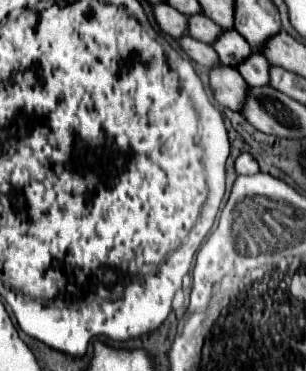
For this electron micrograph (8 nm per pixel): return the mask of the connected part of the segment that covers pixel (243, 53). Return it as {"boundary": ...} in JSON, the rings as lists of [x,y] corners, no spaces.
{"boundary":[[[225,30],[221,38],[213,44],[213,48],[219,54],[221,62],[233,68],[237,62],[241,62],[241,58],[249,58],[249,52],[253,52],[251,46],[245,42],[245,38],[237,34],[237,30]]]}

